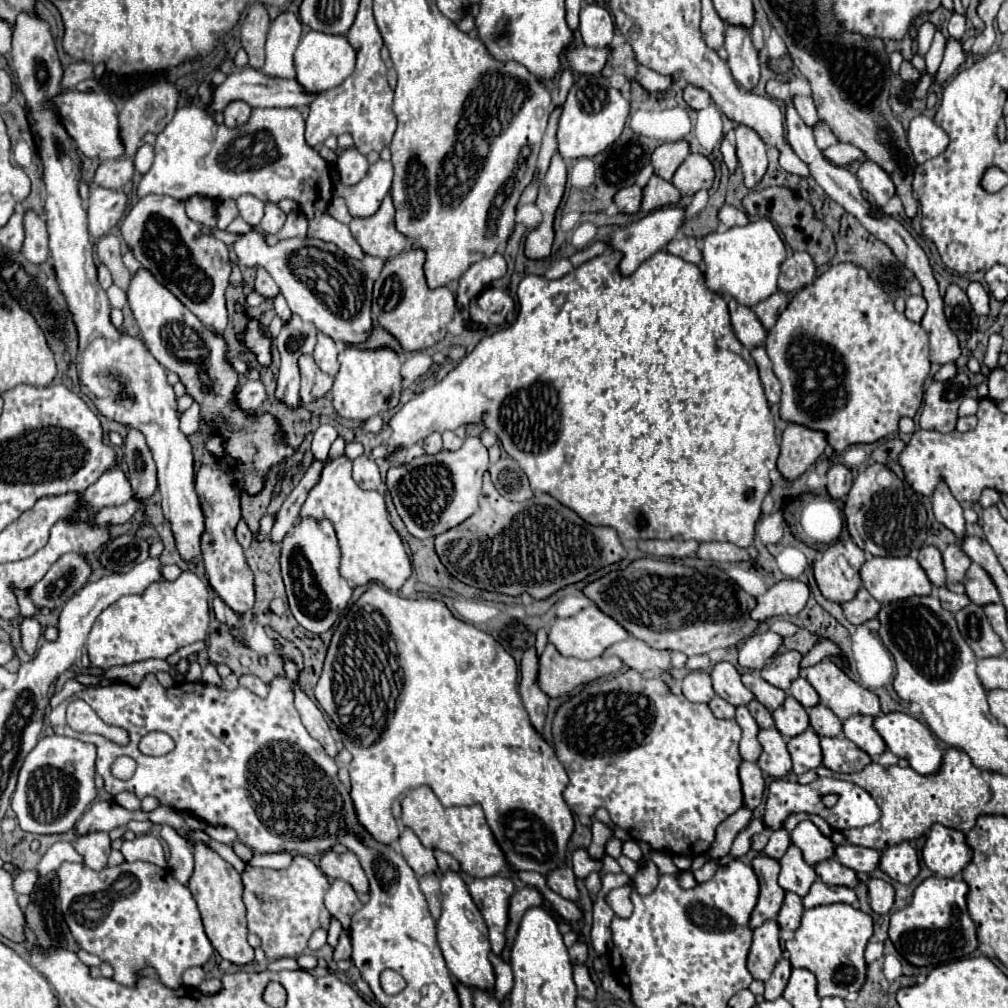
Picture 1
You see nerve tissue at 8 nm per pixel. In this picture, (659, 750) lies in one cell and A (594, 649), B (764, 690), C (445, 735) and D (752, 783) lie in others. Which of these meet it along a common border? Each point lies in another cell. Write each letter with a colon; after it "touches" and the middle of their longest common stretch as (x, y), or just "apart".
A: apart
B: apart
C: touches (566, 775)
D: touches (740, 783)

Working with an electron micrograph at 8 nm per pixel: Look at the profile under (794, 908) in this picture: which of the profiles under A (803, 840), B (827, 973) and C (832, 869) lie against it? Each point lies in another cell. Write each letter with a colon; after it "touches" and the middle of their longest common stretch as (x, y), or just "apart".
A: apart
B: touches (800, 920)
C: apart

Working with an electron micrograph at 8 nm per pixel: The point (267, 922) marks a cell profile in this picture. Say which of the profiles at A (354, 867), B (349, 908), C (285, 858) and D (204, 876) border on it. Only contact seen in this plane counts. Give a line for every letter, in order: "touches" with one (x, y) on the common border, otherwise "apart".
A: touches (324, 873)
B: touches (325, 897)
C: touches (267, 867)
D: touches (244, 902)

